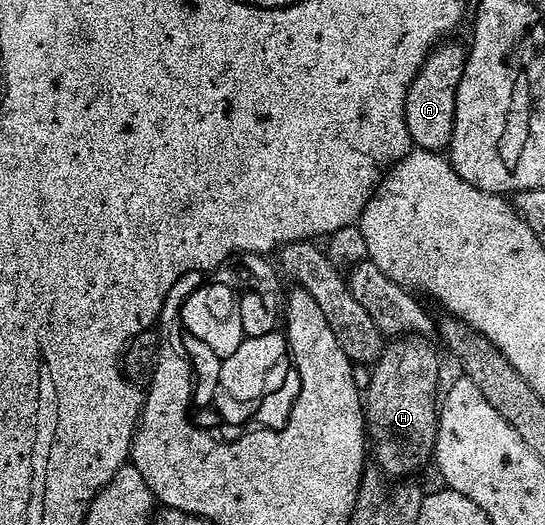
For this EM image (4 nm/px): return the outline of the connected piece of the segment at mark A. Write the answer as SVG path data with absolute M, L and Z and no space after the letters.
M448 42L436 45L427 54L425 63L418 69L405 93L405 125L411 144L430 152L441 152L450 144L455 121L456 91L466 65L467 48Z

